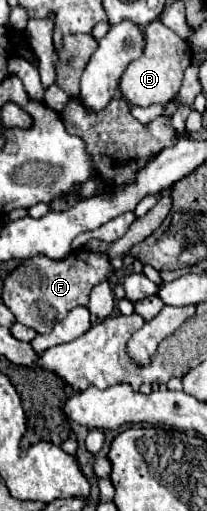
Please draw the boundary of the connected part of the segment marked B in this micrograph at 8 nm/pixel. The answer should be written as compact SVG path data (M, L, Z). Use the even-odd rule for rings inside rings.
M159 19L151 21L145 27L145 47L143 55L135 59L135 63L129 63L127 71L121 75L121 93L129 101L129 105L137 107L149 107L153 103L167 103L171 101L183 81L183 73L191 63L191 47L185 39L179 39L171 29L167 29Z

